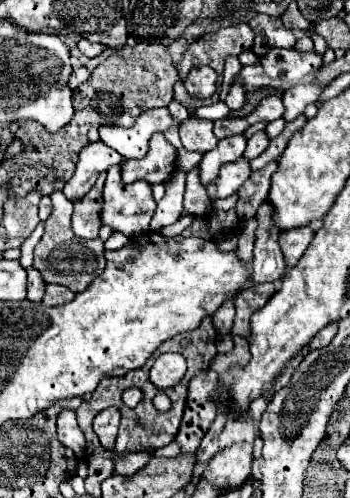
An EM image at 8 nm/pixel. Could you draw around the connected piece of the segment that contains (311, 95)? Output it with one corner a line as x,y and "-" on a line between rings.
296,82
292,88
288,88
282,96
282,102
284,102
284,120
286,122
292,122
298,114
304,112
306,104
312,104
312,102
318,102
318,96
324,88
322,86
316,86
316,84
310,84
310,82

